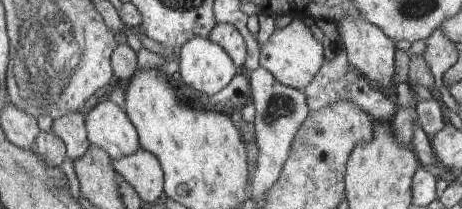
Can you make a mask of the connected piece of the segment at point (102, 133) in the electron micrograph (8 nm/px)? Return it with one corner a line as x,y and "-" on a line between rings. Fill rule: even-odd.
107,96
85,117
92,145
106,150
112,160
134,155
141,148
139,134
126,111

